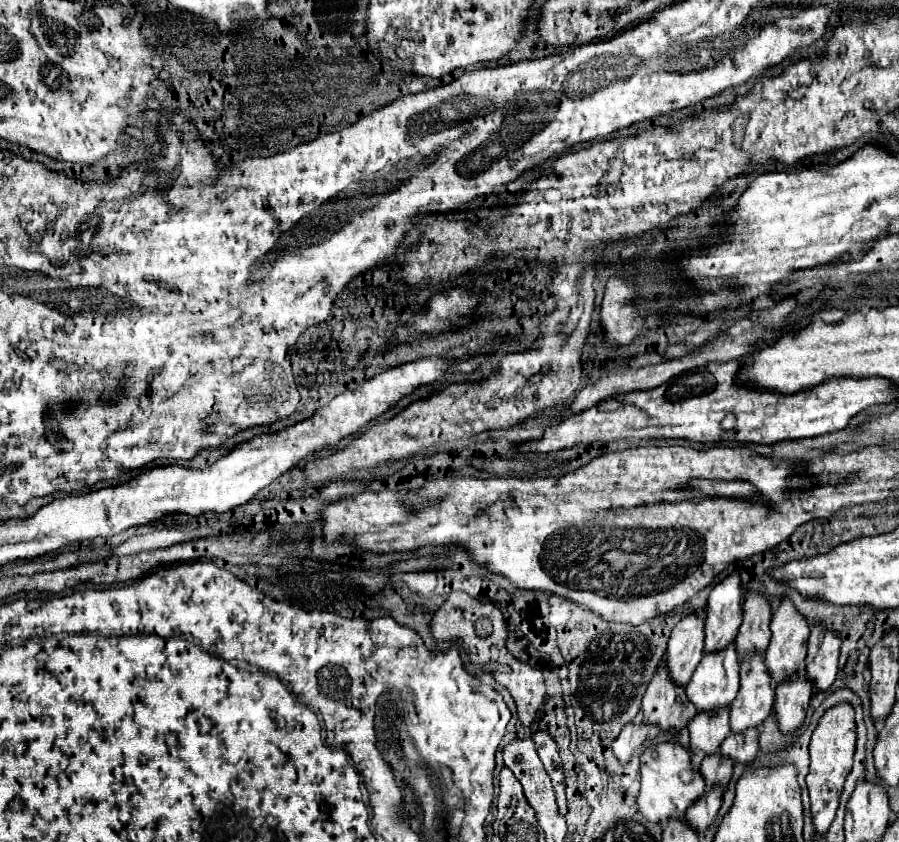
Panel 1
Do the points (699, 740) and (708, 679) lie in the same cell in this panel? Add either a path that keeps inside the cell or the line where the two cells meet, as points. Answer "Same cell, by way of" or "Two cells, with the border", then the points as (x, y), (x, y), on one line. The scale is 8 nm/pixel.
Two cells, with the border (697, 713), (705, 713), (707, 715), (711, 715), (717, 713), (717, 711), (721, 711), (724, 708), (729, 707)

